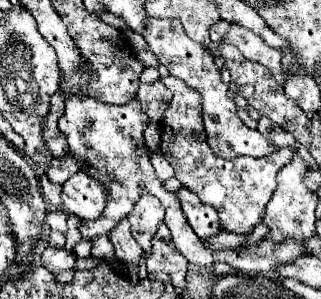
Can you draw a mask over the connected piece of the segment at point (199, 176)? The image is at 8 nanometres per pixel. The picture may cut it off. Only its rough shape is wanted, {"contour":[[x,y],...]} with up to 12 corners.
{"contour":[[174,76],[160,150],[182,186],[252,232],[292,146],[224,160],[206,142],[200,92]]}

